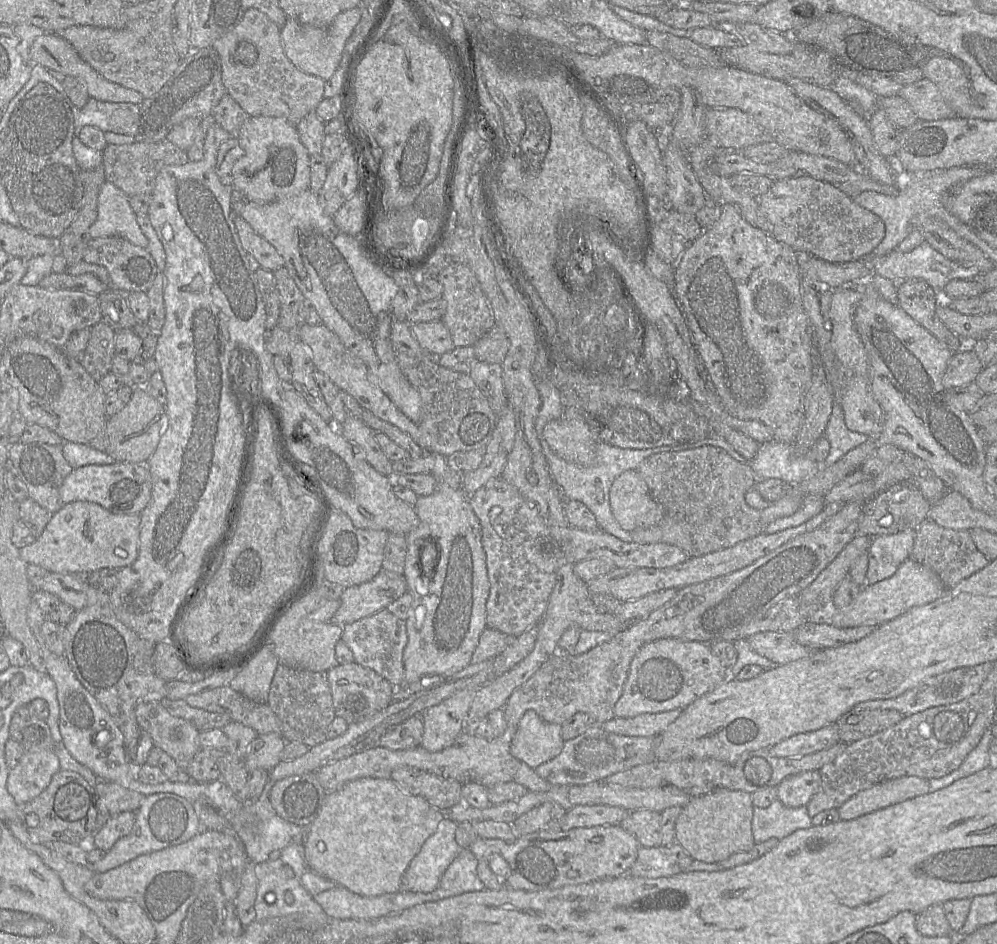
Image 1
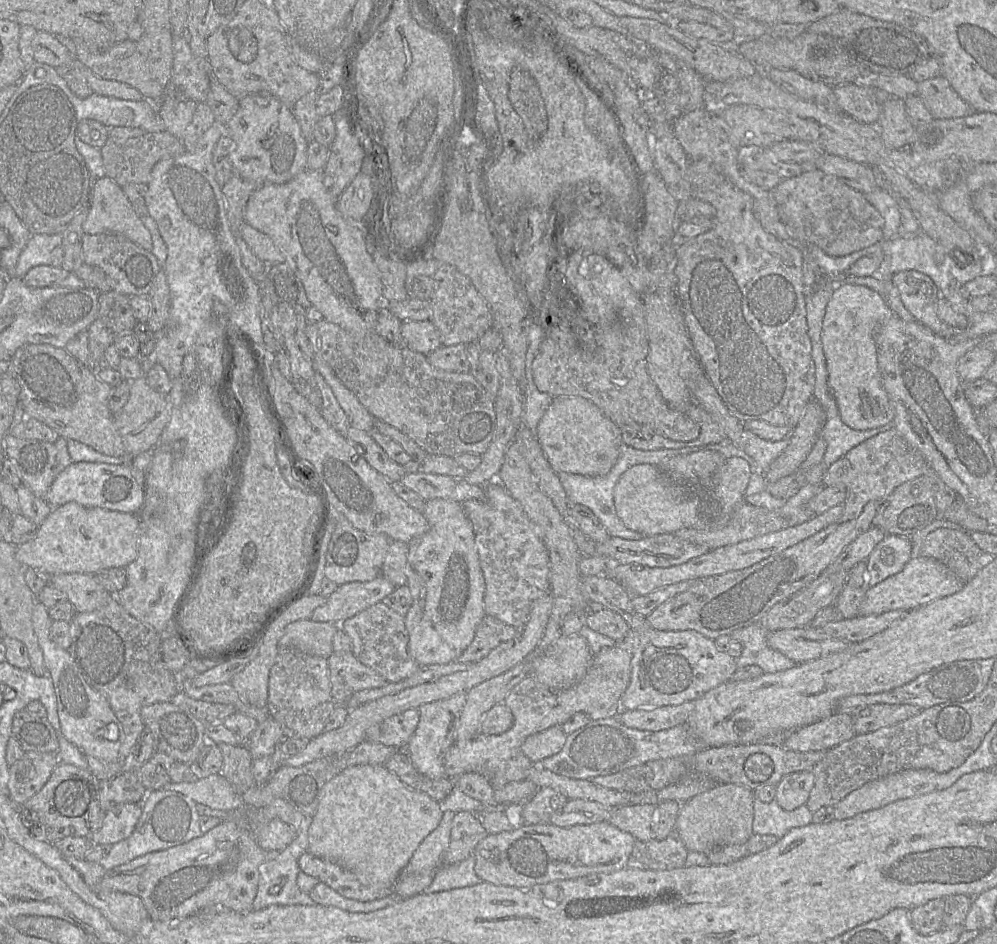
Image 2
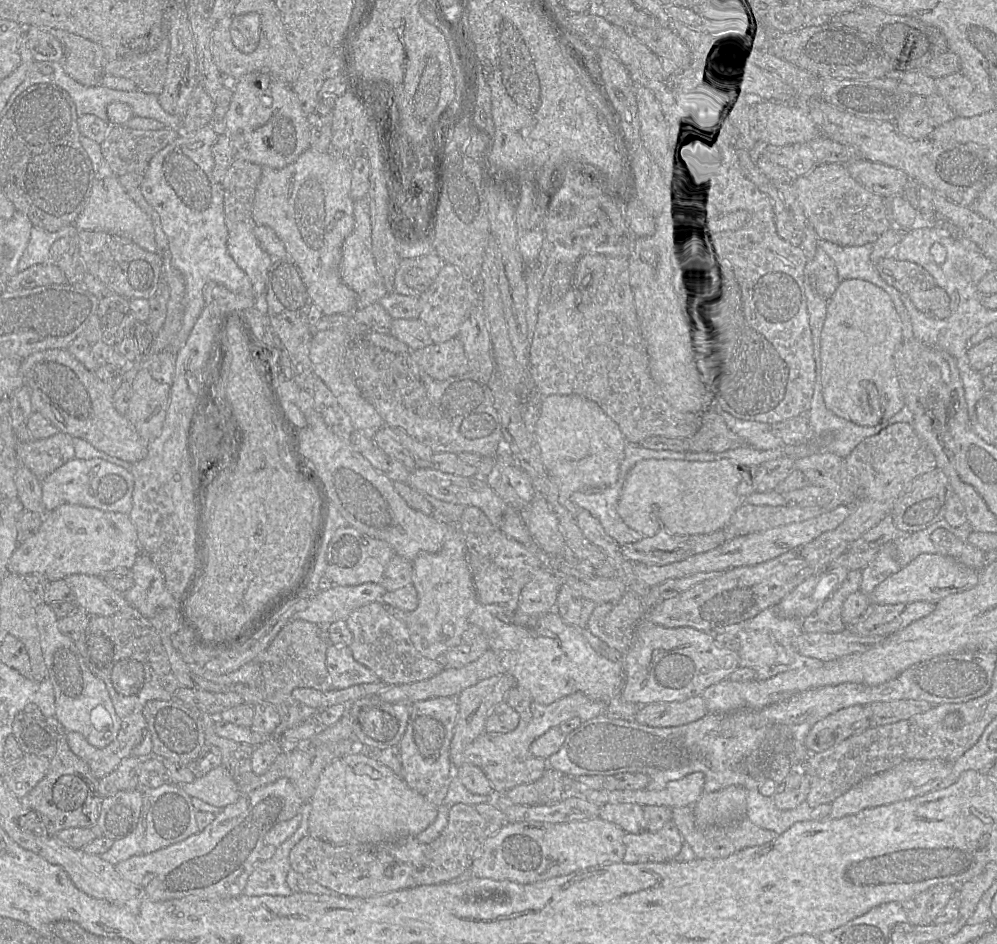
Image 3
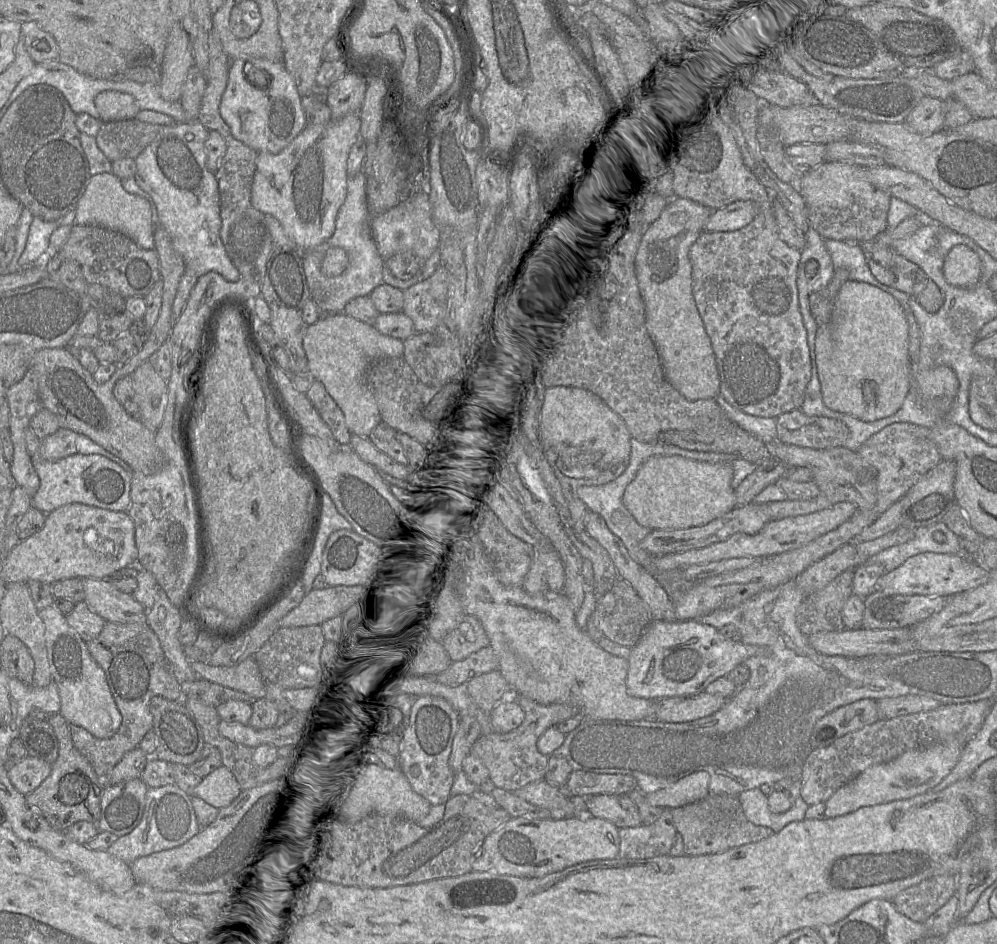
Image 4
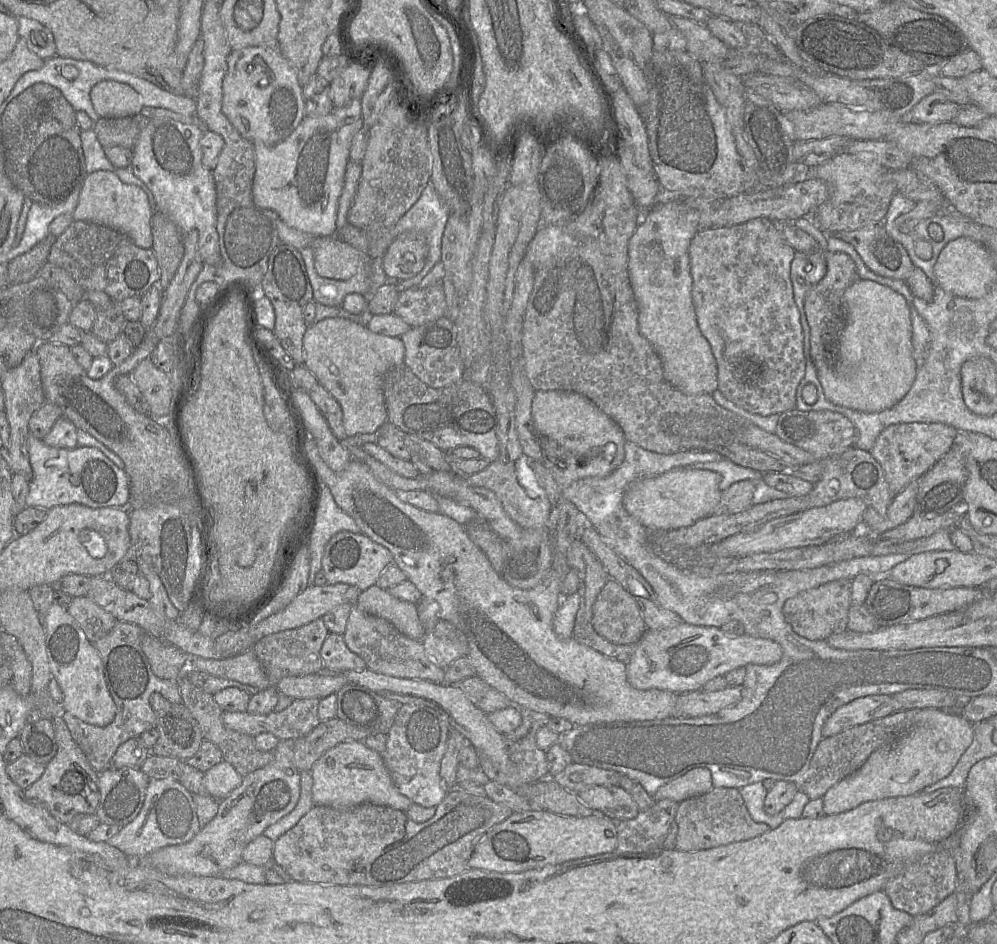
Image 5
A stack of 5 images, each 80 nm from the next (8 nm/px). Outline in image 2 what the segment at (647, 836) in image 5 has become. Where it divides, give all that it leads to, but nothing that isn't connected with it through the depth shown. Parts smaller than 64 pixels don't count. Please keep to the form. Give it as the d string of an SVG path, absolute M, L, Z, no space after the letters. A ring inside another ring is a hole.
M674 829L664 840L636 840L627 867L643 870L672 870L685 866L688 850Z

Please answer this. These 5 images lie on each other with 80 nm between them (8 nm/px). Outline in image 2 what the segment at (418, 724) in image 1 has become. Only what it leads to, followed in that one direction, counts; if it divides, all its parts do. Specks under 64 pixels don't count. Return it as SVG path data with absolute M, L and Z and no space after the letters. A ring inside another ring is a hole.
M418 709L406 710L372 724L366 731L365 741L381 743L396 749L405 749L418 723Z

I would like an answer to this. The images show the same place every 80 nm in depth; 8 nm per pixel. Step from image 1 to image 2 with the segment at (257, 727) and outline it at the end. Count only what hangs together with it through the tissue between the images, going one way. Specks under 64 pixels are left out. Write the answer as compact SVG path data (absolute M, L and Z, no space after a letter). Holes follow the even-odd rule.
M176 675L177 692L183 691L190 698L210 703L231 705L235 708L236 712L240 712L255 719L257 723L263 722L270 716L267 707L258 708L242 700L230 683L196 687L192 684L192 679L180 679L179 675Z

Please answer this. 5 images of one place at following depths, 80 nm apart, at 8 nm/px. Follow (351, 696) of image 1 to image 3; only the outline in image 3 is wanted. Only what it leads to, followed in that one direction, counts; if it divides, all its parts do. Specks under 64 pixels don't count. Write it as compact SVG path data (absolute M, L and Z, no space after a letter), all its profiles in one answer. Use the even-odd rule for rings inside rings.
M330 643L326 651L326 667L331 687L335 690L381 681L372 670L354 659L351 648L348 646Z

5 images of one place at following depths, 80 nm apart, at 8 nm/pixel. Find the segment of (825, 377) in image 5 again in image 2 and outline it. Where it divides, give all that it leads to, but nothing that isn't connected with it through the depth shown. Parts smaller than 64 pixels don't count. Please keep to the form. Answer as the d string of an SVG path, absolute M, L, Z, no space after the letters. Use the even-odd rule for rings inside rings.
M838 282L826 306L821 341L827 383L841 420L854 430L869 430L891 422L894 410L883 387L877 362L875 332L893 313L878 292L864 285Z

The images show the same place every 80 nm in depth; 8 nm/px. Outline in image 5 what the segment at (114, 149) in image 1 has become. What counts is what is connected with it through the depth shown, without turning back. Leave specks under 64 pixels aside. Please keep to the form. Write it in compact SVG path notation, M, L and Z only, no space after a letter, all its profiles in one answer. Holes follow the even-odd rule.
M140 113L123 118L100 118L93 126L93 131L103 148L122 146L133 149L139 133L148 121Z

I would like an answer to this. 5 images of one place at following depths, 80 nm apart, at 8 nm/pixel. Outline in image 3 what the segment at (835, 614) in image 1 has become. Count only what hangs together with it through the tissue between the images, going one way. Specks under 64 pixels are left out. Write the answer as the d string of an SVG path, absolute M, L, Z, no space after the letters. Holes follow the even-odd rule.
M920 554L898 572L890 575L868 595L869 603L893 605L916 601L937 603L941 599L969 590L977 585L979 571L940 554Z

